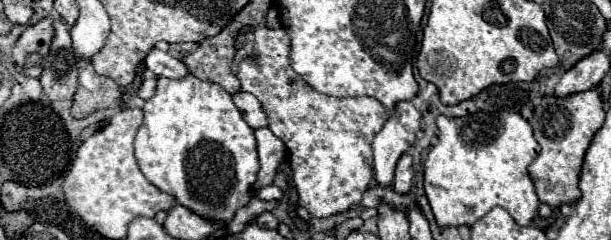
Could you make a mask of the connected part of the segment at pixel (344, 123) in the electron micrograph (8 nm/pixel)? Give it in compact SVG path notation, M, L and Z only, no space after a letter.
M257 28L255 48L253 56L245 58L239 66L237 78L241 80L243 92L251 92L257 96L257 100L263 104L263 110L269 116L269 128L271 132L287 146L289 150L289 162L293 170L293 182L299 192L299 204L313 216L313 218L327 218L339 212L349 210L349 206L359 204L363 192L369 188L373 180L373 148L371 142L375 134L383 128L387 122L387 108L377 102L375 98L363 96L363 98L335 98L321 94L307 86L295 70L291 70L291 38L287 30L283 28Z

